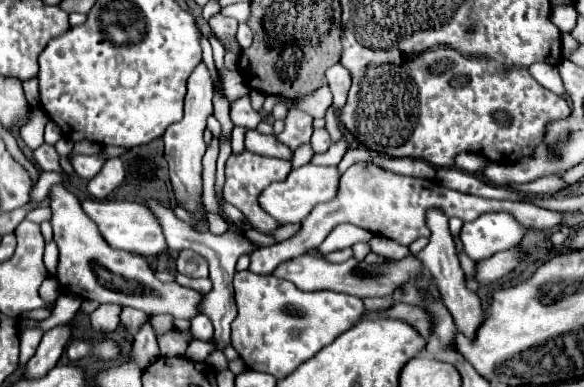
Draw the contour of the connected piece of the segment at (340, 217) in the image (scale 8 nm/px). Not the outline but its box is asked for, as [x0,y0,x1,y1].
[249,163,561,275]

